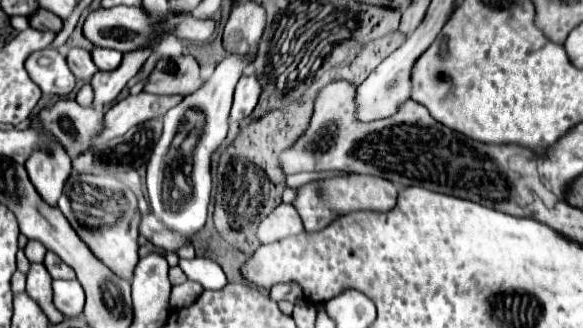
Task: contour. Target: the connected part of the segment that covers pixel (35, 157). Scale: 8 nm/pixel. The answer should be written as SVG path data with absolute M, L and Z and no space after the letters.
M40 111L30 117L30 129L50 139L48 145L36 145L26 159L26 171L32 179L36 191L48 205L56 205L60 197L60 187L64 187L64 179L68 179L72 171L72 161L64 147L54 141L52 131L48 131L42 123Z

